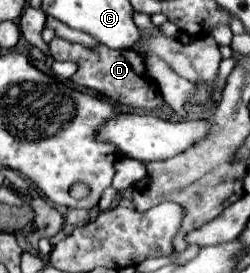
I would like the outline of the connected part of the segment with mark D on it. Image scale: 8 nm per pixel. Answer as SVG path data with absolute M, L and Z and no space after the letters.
M53 38L51 54L55 60L69 60L79 66L77 72L71 76L73 84L95 90L95 92L111 98L119 106L127 106L133 110L147 110L147 112L165 106L165 100L163 100L157 84L147 74L143 56L139 52L135 52L133 48L111 50L105 44L97 44L95 48L87 48L83 44L75 44L75 42L69 42L63 38Z

